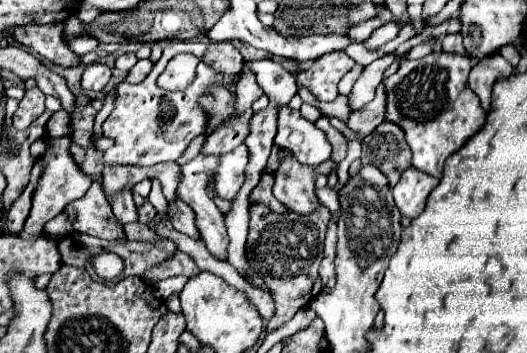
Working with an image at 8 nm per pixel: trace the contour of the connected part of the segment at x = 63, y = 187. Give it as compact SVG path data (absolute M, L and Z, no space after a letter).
M70 136L50 140L50 148L44 154L46 170L44 170L44 174L42 174L42 178L38 182L38 188L36 188L36 192L32 196L32 210L30 210L30 216L28 216L26 224L24 224L24 230L22 230L20 238L26 238L26 240L40 238L42 236L42 230L44 230L44 224L48 220L52 220L54 216L58 216L70 202L82 198L86 194L86 190L90 188L90 184L92 184L90 176L86 176L76 166L76 162L70 158L70 152L68 152L70 142L72 142Z

